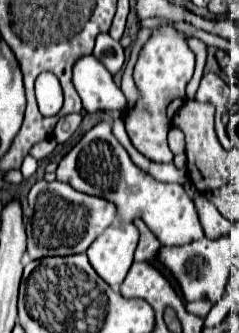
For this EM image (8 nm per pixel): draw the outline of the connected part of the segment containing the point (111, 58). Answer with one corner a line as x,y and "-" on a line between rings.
100,33
96,37
94,55
96,55
96,59
100,59
100,63
104,63
104,67
112,75
116,75
122,69
122,65
124,65
124,49
108,33

